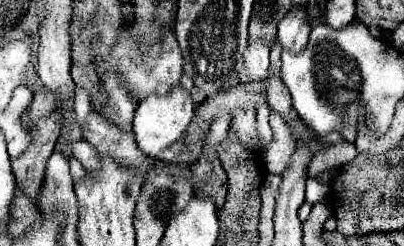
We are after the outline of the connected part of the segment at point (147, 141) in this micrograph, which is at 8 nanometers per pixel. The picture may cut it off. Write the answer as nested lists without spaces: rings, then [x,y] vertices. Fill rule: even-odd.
[[[173,87],[169,93],[165,95],[151,95],[147,99],[143,99],[135,111],[135,119],[133,119],[133,131],[135,131],[135,139],[139,149],[153,157],[163,151],[165,147],[173,145],[175,141],[179,141],[179,137],[185,133],[189,121],[193,119],[195,113],[195,103],[189,91],[185,91],[183,87]]]

